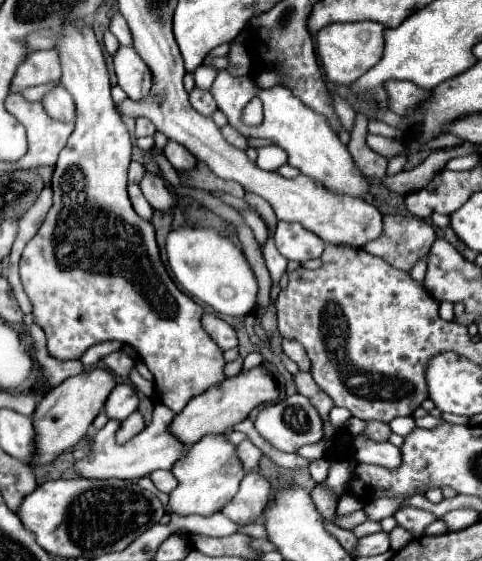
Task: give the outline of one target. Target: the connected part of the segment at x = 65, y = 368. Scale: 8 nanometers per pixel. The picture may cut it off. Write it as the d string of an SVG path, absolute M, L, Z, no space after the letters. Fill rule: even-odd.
M32 323L28 331L34 341L34 361L42 367L42 375L46 381L44 389L52 389L62 381L66 381L68 377L74 377L84 371L84 365L80 361L56 361L54 357L50 357L46 351L44 331L36 323Z

